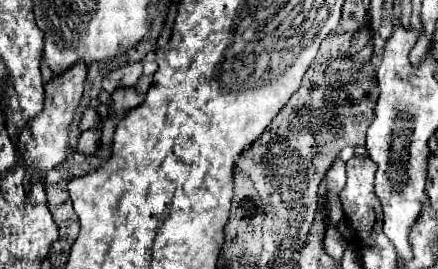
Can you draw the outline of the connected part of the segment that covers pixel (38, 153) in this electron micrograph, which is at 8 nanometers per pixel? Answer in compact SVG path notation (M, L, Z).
M77 62L67 72L51 76L51 80L45 84L45 106L43 106L43 110L19 134L19 142L25 146L29 158L33 160L33 168L37 172L47 172L65 160L69 124L73 120L75 108L79 106L85 76L87 76L87 64L85 62Z

